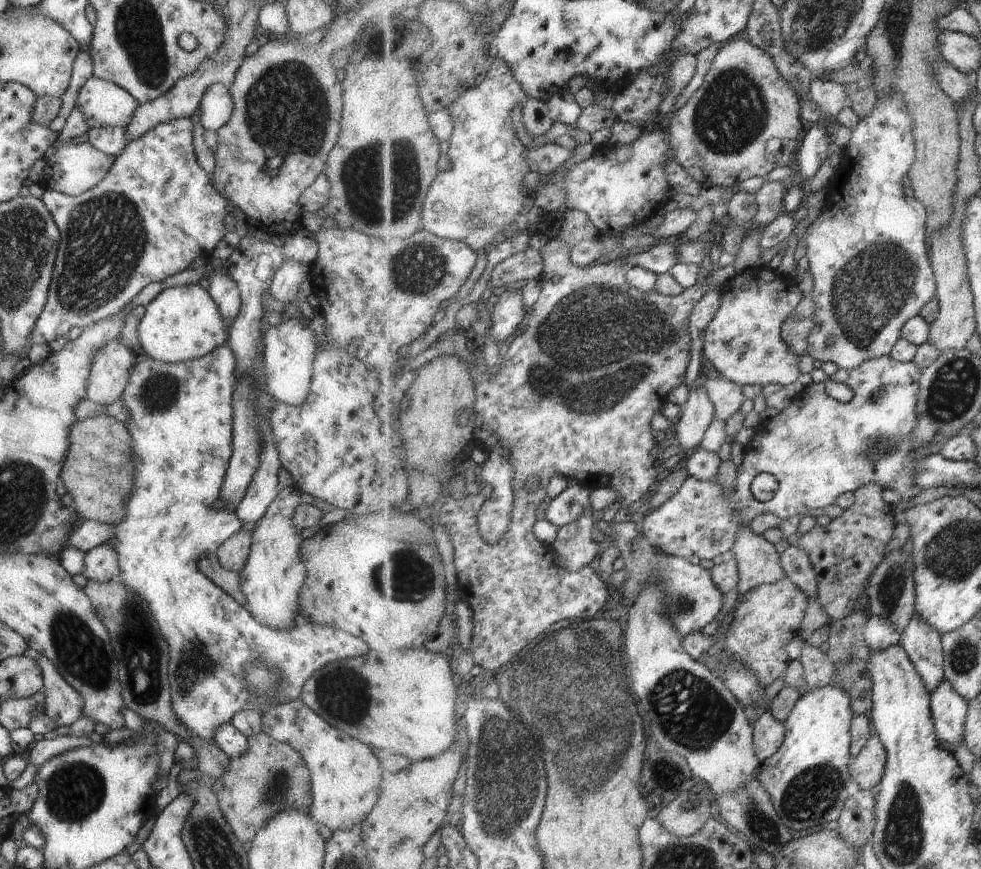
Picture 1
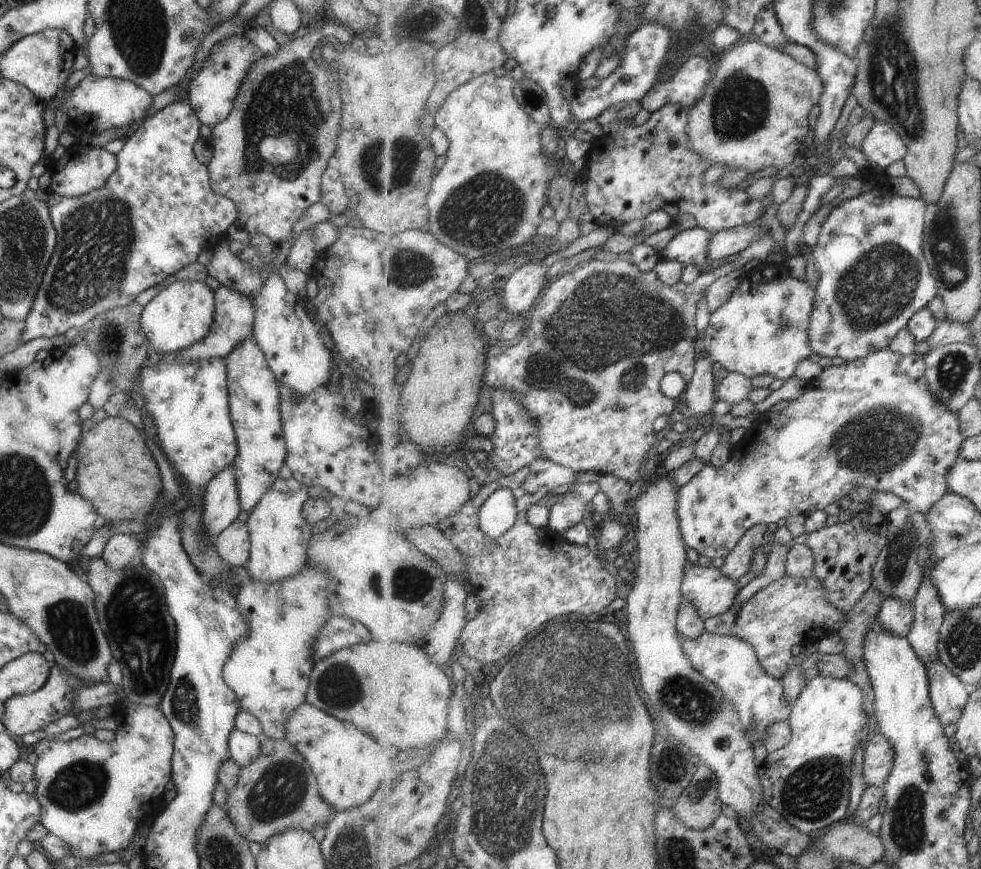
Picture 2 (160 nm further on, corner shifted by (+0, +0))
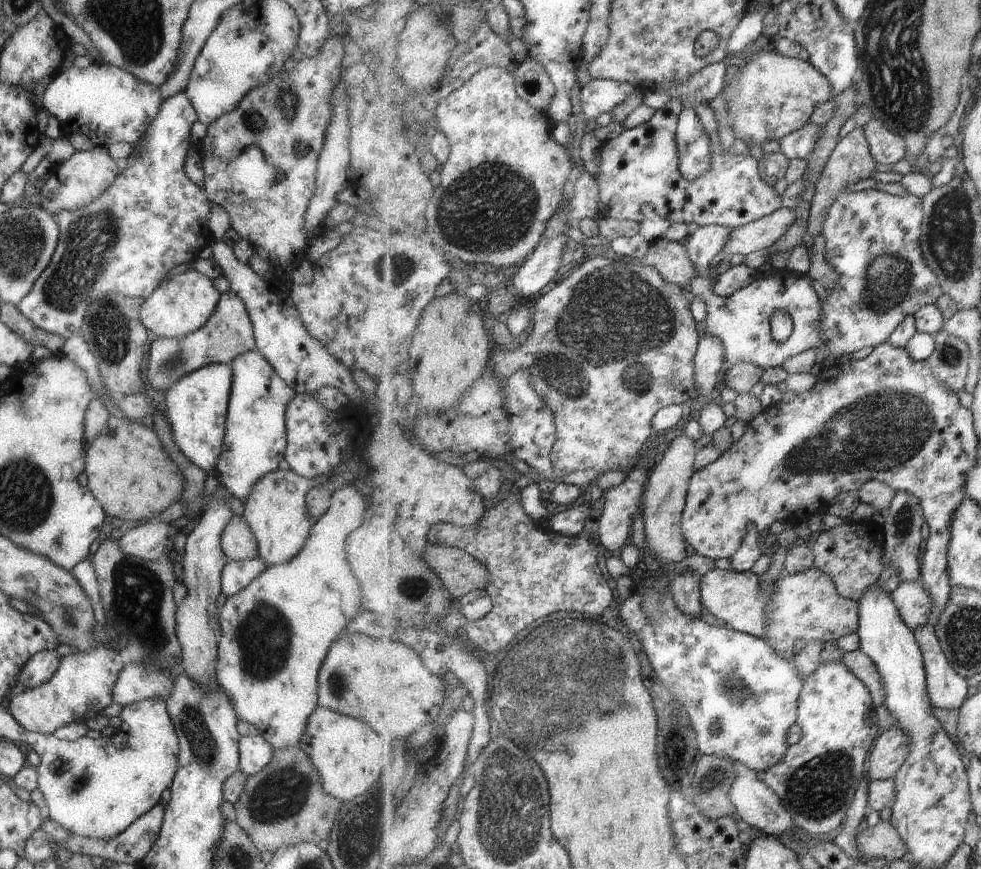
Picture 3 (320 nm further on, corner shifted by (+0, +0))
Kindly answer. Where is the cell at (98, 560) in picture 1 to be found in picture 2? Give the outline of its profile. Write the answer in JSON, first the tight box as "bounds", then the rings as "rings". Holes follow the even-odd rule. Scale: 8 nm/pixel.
{"bounds":[100,534,141,569],"rings":[[[132,534],[113,535],[104,544],[100,557],[114,569],[139,565],[141,539]]]}

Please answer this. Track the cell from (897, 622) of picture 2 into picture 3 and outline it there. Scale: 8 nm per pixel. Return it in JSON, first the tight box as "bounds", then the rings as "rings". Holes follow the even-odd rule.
{"bounds":[892,579,934,630],"rings":[[[921,579],[903,581],[892,593],[905,622],[914,630],[929,624],[934,613],[934,598]]]}

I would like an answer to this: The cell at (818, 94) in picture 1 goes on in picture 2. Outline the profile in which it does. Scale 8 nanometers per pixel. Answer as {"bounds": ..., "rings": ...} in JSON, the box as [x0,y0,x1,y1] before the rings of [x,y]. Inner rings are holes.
{"bounds":[688,37,825,175],"rings":[[[754,37],[739,41],[726,54],[717,56],[713,72],[706,93],[688,111],[691,148],[701,153],[709,164],[721,162],[727,165],[727,169],[745,168],[754,173],[767,166],[777,166],[778,175],[789,172],[791,162],[803,148],[801,142],[809,132],[807,118],[824,93],[825,85],[820,74],[816,69],[797,62],[790,54],[767,46]]]}

